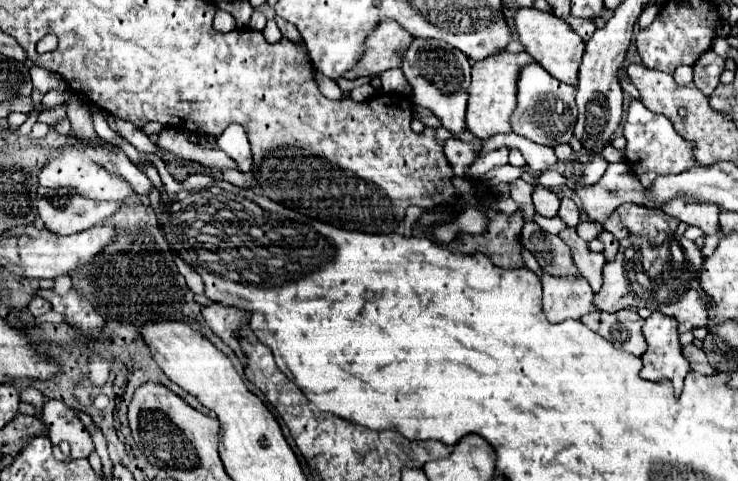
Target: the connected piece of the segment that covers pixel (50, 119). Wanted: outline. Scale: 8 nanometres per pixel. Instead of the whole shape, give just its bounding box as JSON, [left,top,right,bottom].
[37,105,67,125]

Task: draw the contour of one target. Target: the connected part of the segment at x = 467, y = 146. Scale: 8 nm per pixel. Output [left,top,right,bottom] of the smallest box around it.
[445,139,483,177]

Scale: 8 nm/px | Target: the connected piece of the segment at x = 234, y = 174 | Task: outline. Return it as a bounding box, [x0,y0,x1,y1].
[222,169,259,188]

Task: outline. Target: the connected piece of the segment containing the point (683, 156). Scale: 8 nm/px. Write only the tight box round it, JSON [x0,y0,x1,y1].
[625,99,697,187]

